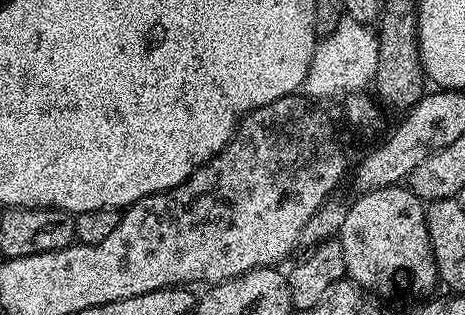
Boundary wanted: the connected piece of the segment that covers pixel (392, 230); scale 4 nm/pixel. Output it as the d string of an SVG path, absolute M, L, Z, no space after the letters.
M392 184L386 188L376 188L360 193L357 201L349 204L343 218L339 239L343 246L345 271L348 279L364 288L374 297L393 296L396 292L406 292L409 296L428 297L433 287L438 287L437 259L431 246L431 238L425 221L425 204L408 186Z

